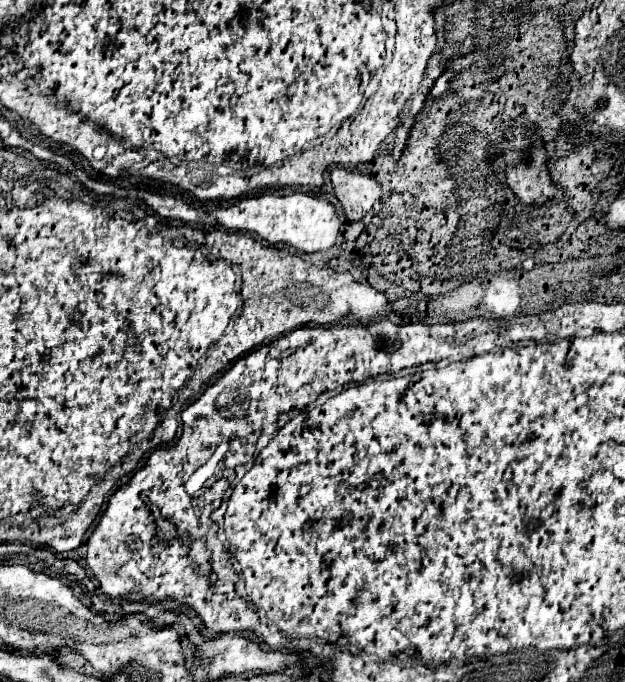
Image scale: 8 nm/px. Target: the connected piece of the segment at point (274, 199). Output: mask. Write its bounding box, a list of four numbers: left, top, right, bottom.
[208,194,340,254]

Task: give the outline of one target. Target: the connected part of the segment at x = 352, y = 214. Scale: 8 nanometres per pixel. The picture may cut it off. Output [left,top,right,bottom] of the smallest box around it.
[330,168,370,222]

